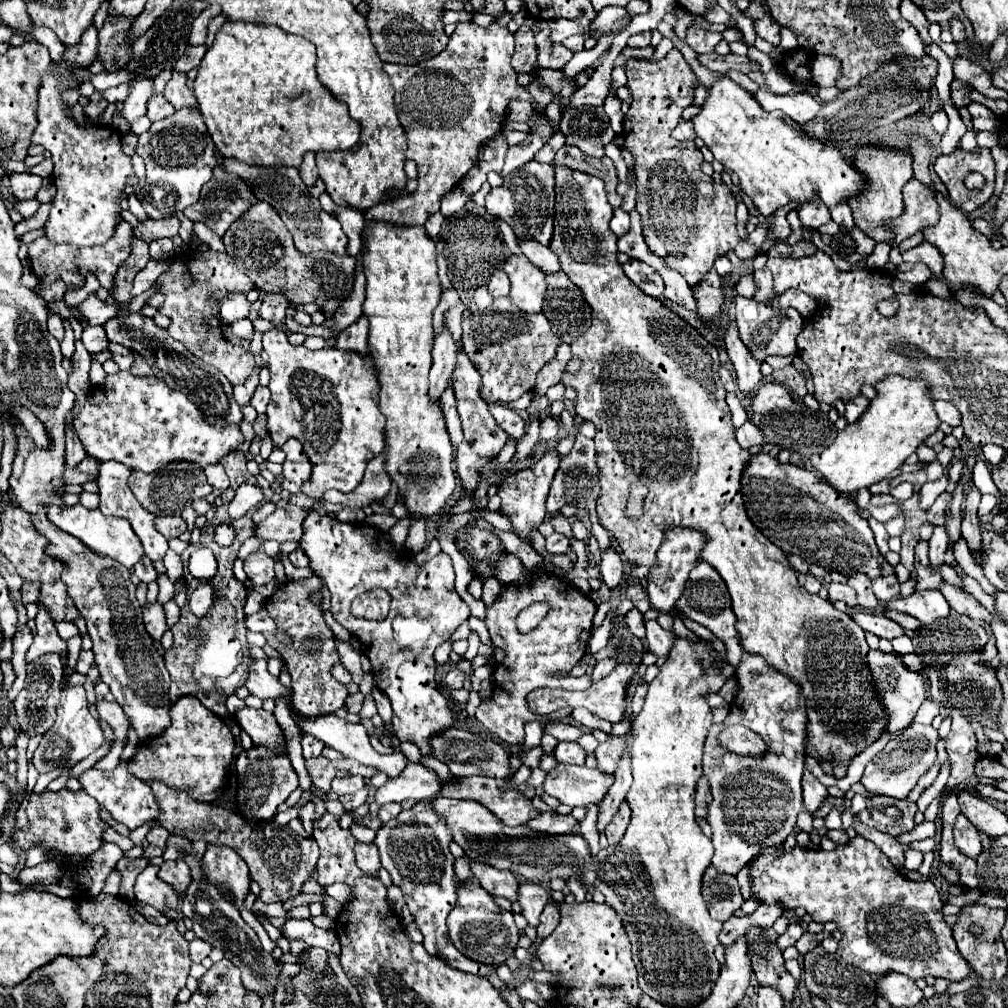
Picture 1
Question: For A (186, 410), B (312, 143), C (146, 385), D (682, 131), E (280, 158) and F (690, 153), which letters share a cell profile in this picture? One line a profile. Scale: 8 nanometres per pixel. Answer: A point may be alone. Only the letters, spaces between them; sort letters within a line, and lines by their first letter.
A C
B E
D
F

